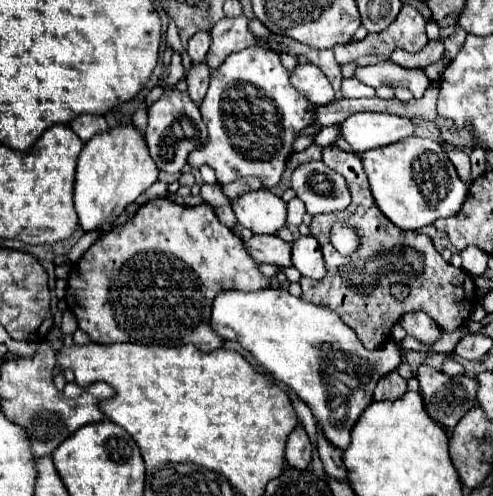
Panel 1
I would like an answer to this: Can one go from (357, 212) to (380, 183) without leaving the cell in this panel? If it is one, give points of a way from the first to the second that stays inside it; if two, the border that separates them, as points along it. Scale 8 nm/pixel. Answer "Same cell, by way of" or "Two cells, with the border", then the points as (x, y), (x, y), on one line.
Two cells, with the border (359, 154), (377, 208), (397, 228), (404, 231), (418, 231)

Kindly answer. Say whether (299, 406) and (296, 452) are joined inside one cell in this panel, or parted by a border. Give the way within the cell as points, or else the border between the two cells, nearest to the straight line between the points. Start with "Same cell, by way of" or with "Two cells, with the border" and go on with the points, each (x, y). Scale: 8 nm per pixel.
Two cells, with the border (300, 425), (304, 427), (304, 430), (306, 431), (306, 434), (308, 434), (308, 438), (310, 439), (310, 442), (312, 442), (312, 444)

